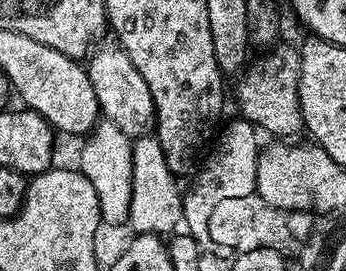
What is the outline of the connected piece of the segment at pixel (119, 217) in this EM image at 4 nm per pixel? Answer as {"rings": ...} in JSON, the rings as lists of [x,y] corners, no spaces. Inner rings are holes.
{"rings":[[[100,119],[83,141],[78,168],[86,175],[86,179],[90,179],[90,183],[94,183],[94,191],[98,191],[101,222],[105,226],[125,226],[131,207],[133,138],[118,131],[114,123]]]}

